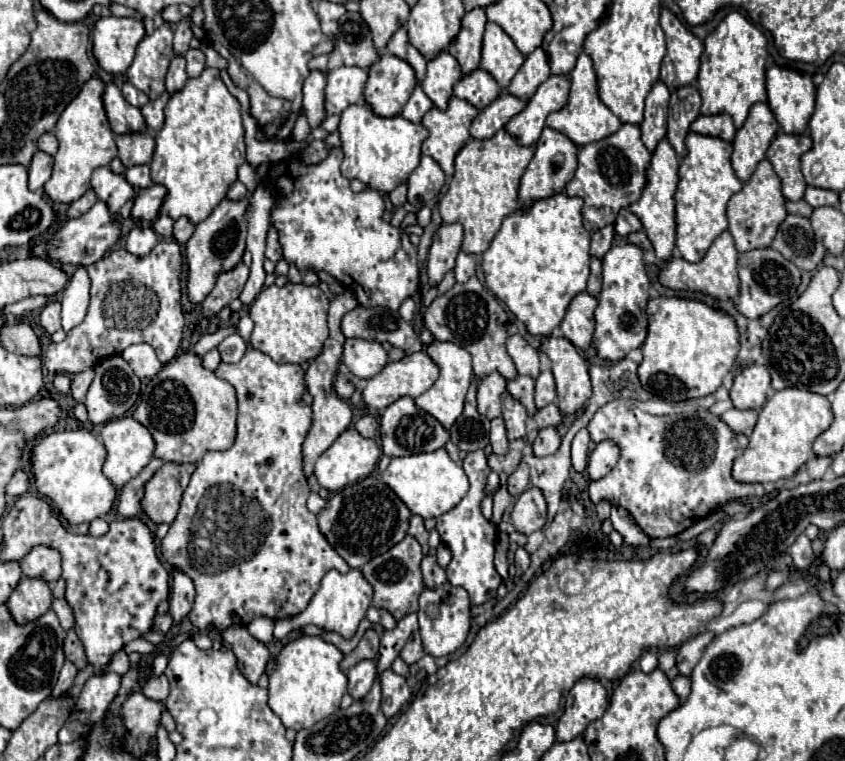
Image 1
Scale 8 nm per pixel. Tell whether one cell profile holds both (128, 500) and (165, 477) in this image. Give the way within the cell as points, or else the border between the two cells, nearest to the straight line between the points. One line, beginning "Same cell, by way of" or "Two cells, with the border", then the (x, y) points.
Two cells, with the border (142, 510), (142, 500), (144, 497), (145, 485), (151, 480), (151, 477), (153, 477), (153, 475), (166, 462)

